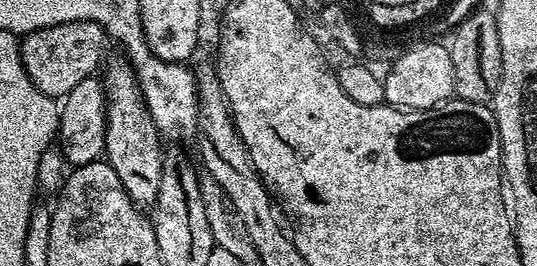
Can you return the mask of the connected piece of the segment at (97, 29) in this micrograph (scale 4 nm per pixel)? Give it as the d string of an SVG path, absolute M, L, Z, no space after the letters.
M95 20L60 23L27 33L21 43L25 68L39 89L47 96L63 98L78 82L93 75L106 48L105 25Z

